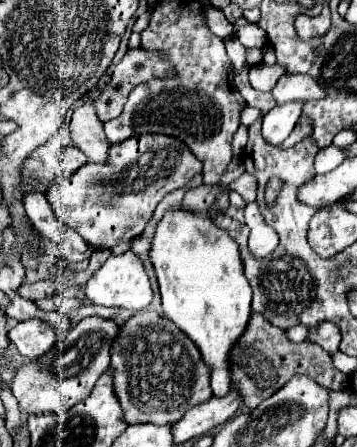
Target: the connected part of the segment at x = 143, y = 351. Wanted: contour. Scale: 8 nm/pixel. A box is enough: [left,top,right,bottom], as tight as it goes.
[110,309,212,425]

